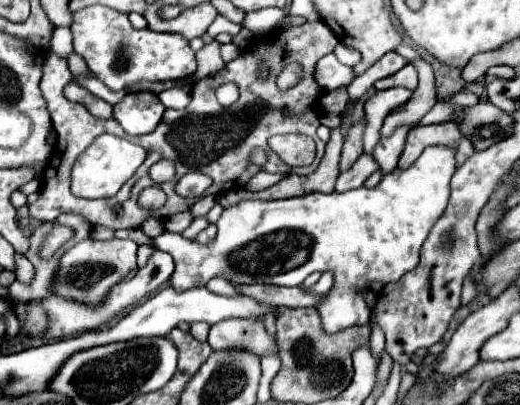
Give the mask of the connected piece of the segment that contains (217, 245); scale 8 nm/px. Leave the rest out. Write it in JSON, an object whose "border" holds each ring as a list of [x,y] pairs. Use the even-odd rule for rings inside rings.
{"border":[[[429,146],[425,152],[411,164],[411,168],[395,168],[389,174],[383,174],[381,182],[375,188],[357,188],[347,192],[311,192],[297,198],[285,200],[245,200],[235,206],[223,210],[217,222],[217,238],[211,246],[201,246],[199,242],[187,240],[175,232],[163,232],[155,238],[155,246],[165,250],[175,260],[175,272],[171,276],[171,286],[175,290],[189,290],[195,286],[203,286],[213,276],[223,276],[235,284],[277,284],[277,286],[301,286],[301,282],[311,272],[331,272],[333,288],[328,295],[317,304],[321,314],[325,334],[335,334],[349,326],[363,326],[371,318],[371,308],[363,296],[363,292],[371,290],[371,284],[389,284],[397,282],[405,272],[411,272],[419,264],[419,250],[433,228],[435,220],[445,212],[449,202],[449,180],[457,168],[455,148],[449,146]],[[291,232],[311,236],[307,242],[309,258],[301,266],[295,268],[295,250],[299,246],[291,246]]]}

